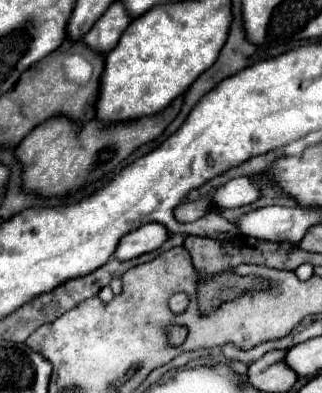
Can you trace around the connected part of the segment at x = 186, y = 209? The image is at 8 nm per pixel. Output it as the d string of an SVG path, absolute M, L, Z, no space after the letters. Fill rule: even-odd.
M206 199L206 201L198 201L198 203L180 203L178 207L176 207L176 219L180 221L180 223L194 223L196 219L200 219L206 211L206 205L210 205L212 201L210 199Z

